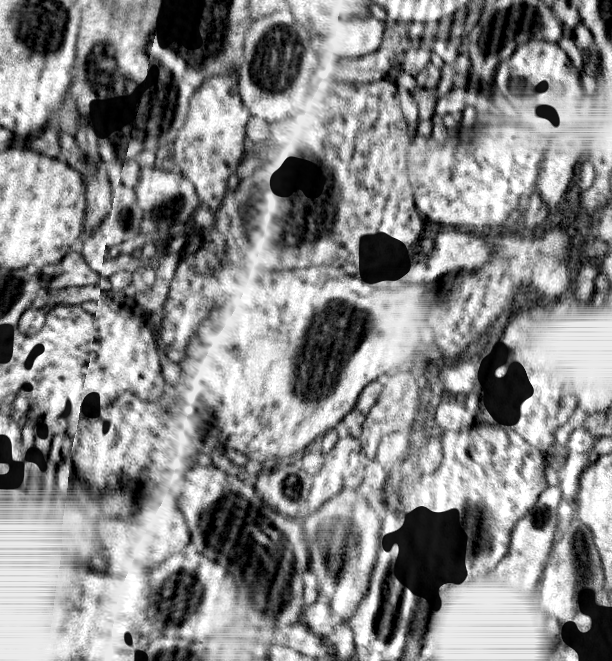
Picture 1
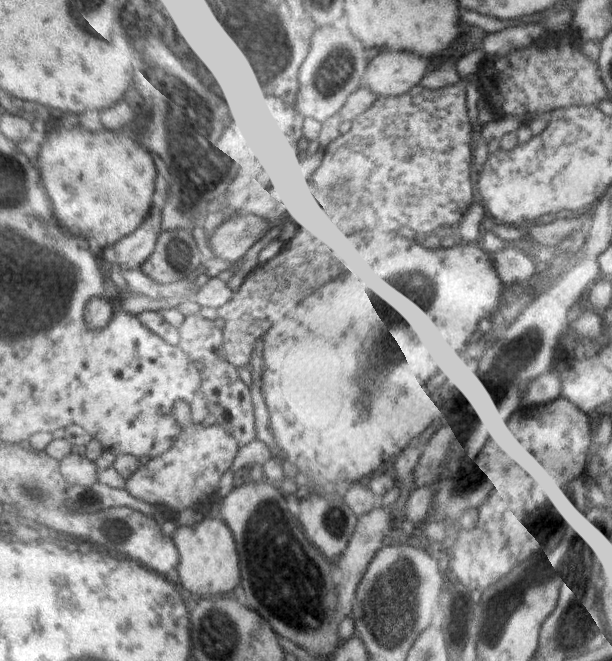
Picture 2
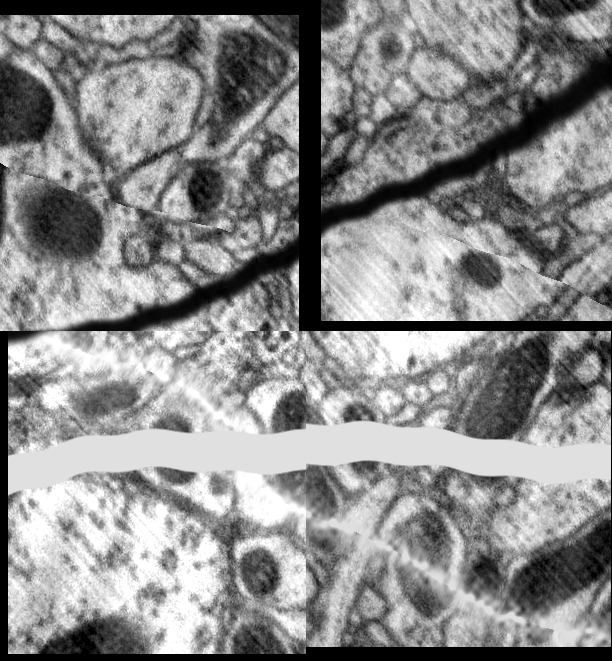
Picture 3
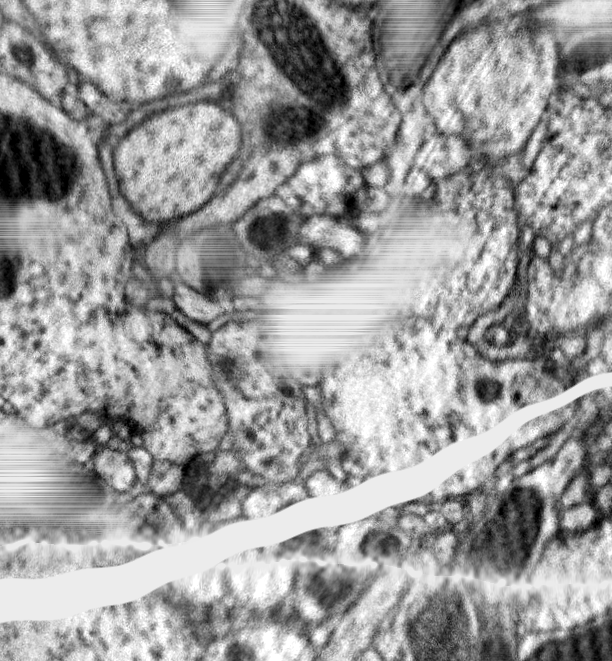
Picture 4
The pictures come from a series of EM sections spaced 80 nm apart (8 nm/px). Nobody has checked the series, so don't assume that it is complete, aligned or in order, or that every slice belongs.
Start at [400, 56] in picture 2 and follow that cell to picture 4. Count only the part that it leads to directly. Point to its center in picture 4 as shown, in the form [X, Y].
[443, 156]

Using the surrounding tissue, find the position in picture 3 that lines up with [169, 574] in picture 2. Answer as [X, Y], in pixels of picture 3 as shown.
[217, 511]

